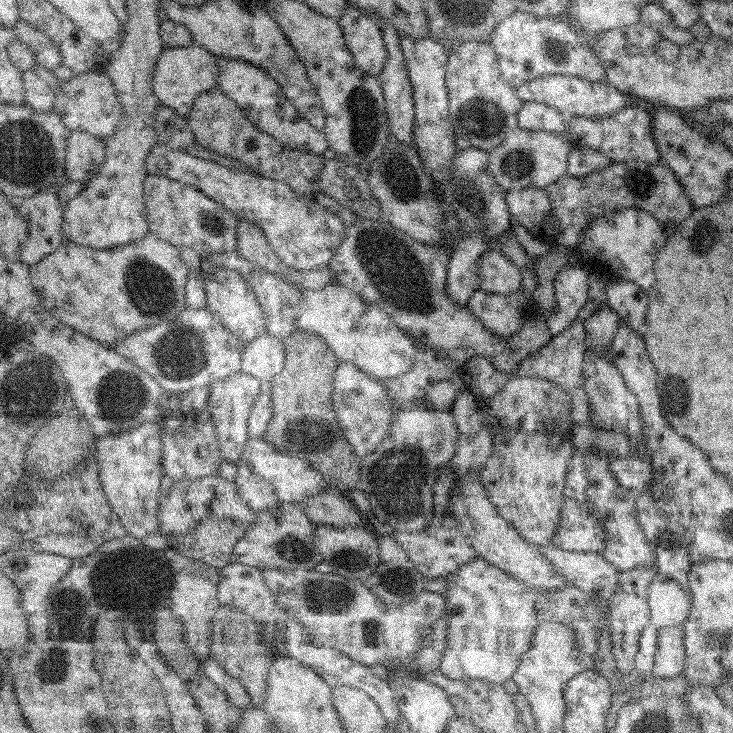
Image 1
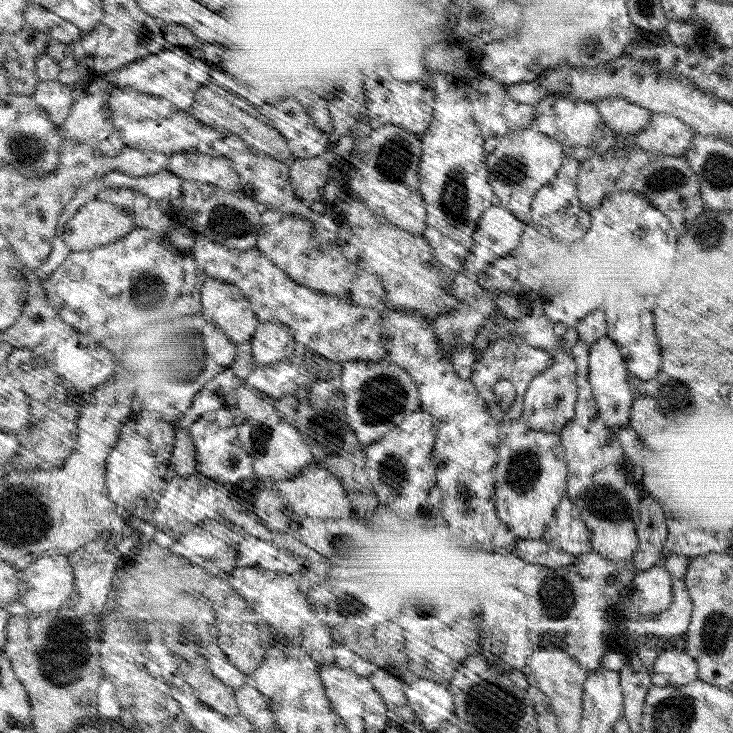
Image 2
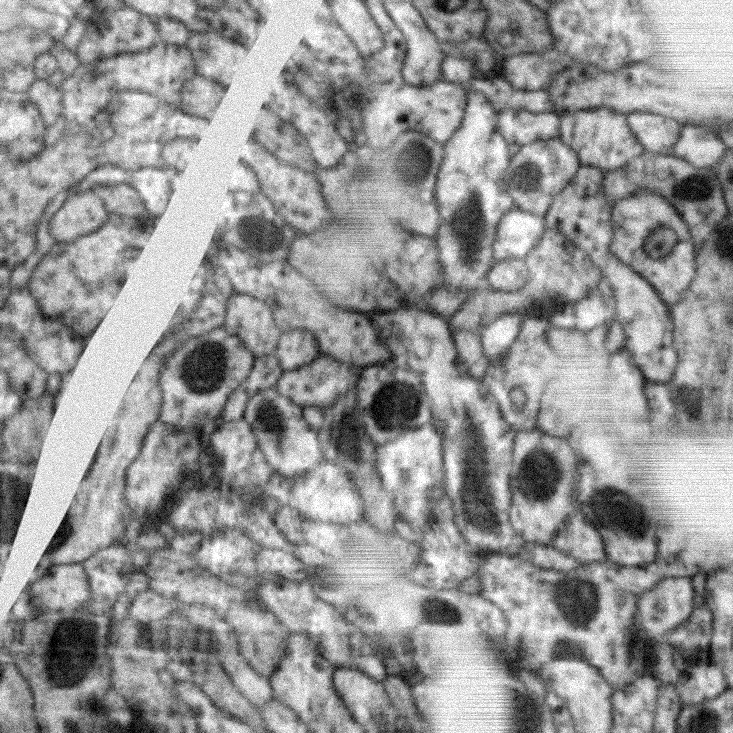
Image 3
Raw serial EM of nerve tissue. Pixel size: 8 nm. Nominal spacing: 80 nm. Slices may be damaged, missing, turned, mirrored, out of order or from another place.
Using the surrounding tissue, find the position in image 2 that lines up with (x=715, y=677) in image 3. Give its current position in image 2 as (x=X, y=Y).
(x=690, y=665)

